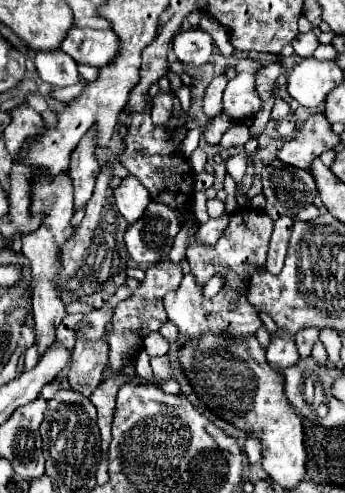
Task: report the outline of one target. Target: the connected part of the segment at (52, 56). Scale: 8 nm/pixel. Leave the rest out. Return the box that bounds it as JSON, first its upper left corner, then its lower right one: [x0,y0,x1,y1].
[34,49,80,87]

